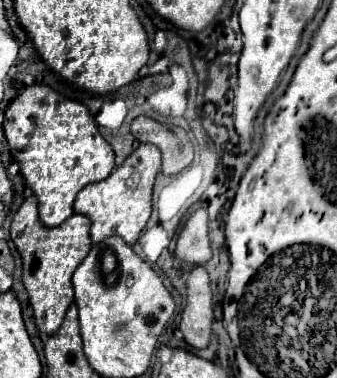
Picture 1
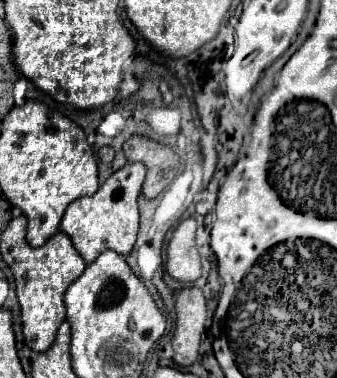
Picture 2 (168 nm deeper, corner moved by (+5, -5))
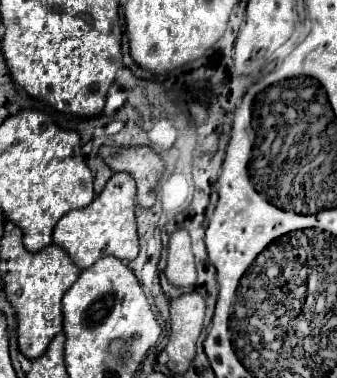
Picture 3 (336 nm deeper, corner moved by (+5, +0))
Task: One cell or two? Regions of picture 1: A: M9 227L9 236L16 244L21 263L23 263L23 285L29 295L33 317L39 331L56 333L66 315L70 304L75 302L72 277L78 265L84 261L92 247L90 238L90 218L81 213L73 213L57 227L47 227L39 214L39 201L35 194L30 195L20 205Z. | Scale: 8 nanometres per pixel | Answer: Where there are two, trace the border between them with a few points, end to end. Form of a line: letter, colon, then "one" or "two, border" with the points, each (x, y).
A: one

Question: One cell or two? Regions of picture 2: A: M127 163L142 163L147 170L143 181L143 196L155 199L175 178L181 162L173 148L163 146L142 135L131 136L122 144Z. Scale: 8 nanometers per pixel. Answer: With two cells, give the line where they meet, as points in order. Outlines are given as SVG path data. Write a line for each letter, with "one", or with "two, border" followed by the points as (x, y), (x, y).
A: one

